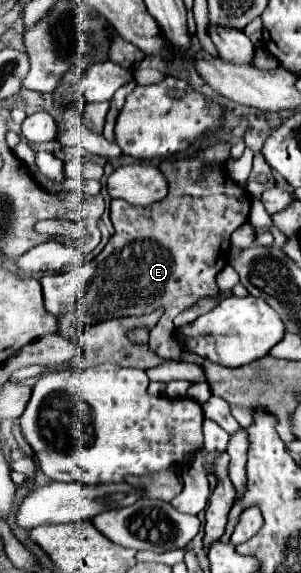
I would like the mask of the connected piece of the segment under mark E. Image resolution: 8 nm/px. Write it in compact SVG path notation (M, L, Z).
M218 143L218 145L214 145L214 147L206 149L206 151L200 151L198 157L194 157L194 159L182 159L182 161L170 161L170 159L166 159L166 161L162 161L158 167L160 167L160 171L166 175L166 181L168 181L168 195L166 195L166 199L162 199L162 201L158 201L158 203L152 203L150 207L134 207L134 205L126 203L126 201L122 201L122 199L112 199L112 205L110 205L110 219L112 219L112 225L114 225L114 231L116 231L116 233L110 237L110 241L108 241L108 245L104 247L104 251L102 251L100 255L96 255L90 263L84 263L84 265L80 265L80 267L76 267L76 269L72 269L72 271L68 271L68 273L44 275L44 279L40 281L40 283L44 285L44 287L42 287L42 289L44 289L44 305L46 305L46 309L48 309L50 313L54 313L54 315L58 317L60 335L72 337L72 335L76 335L78 331L82 331L86 325L92 325L92 323L98 323L98 321L118 319L118 317L122 317L122 315L126 315L126 313L128 313L128 315L150 313L150 311L154 311L156 307L164 307L164 315L160 317L160 323L152 329L152 343L150 343L150 347L152 347L152 351L154 351L158 357L162 357L162 359L180 361L182 351L180 351L180 345L176 343L176 339L172 337L172 331L174 331L174 329L172 329L172 319L174 319L178 313L182 313L184 309L188 309L194 301L198 301L198 299L202 299L202 297L218 295L216 275L218 275L218 271L222 271L222 269L226 267L228 253L230 253L230 241L228 241L228 239L230 239L232 231L236 231L244 221L248 221L248 213L250 213L250 197L248 197L248 193L242 191L242 189L226 175L224 169L212 169L212 171L206 169L210 163L228 161L228 157L230 157L230 143Z

